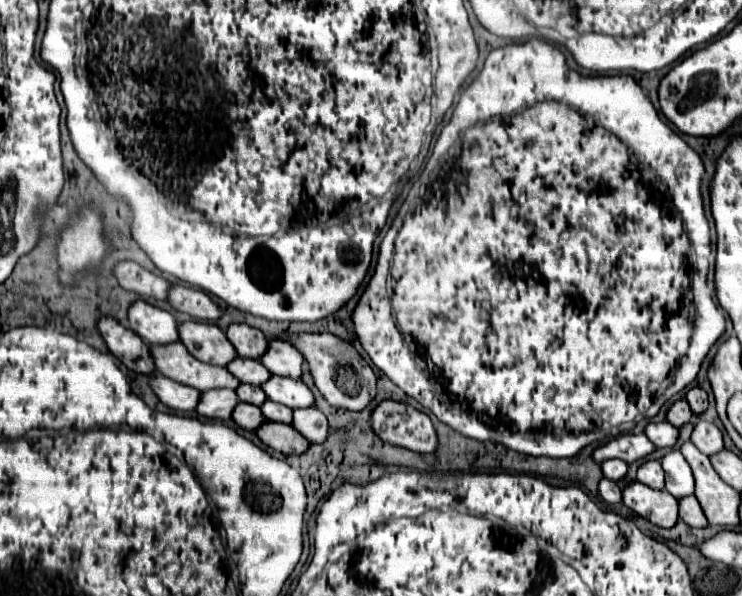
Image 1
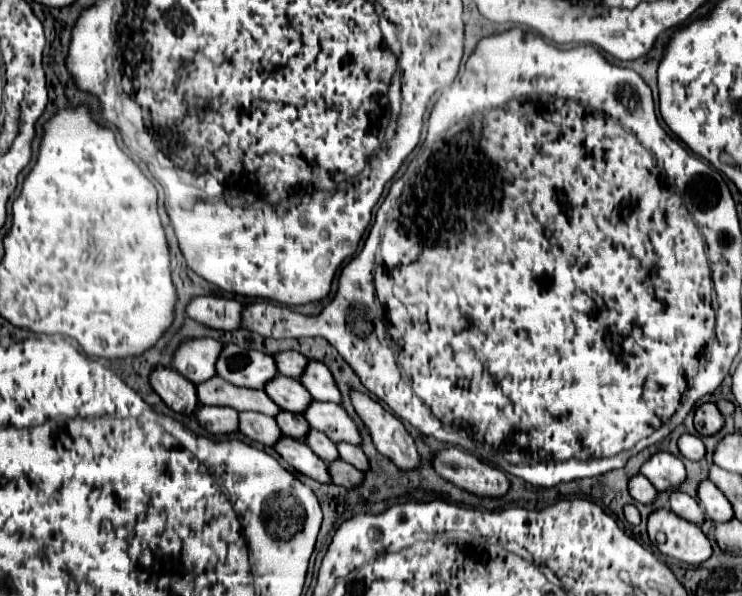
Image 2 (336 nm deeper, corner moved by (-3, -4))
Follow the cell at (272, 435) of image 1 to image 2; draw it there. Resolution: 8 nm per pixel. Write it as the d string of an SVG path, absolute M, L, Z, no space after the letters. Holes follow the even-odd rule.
M337 460L337 462L327 464L327 470L329 470L329 474L331 474L333 484L345 486L345 488L357 486L357 484L361 484L361 480L363 480L363 472L357 470L357 468L353 468L351 464L347 464L347 462L343 462L343 460Z

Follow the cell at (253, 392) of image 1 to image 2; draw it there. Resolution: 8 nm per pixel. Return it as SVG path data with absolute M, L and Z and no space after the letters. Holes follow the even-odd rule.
M281 410L281 414L277 414L275 422L277 422L277 426L281 426L281 432L285 436L299 438L299 440L303 440L309 430L309 424L301 414L289 414L287 410Z

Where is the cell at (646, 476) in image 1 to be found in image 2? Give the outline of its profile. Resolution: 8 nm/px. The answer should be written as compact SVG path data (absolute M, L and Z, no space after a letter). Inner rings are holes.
M673 490L673 492L671 492L671 496L669 496L669 506L671 506L671 510L673 510L677 516L681 516L681 518L693 522L693 524L701 524L701 522L705 520L703 510L701 510L701 506L697 504L697 500L691 498L691 496L687 496L687 494L681 492L681 490Z

